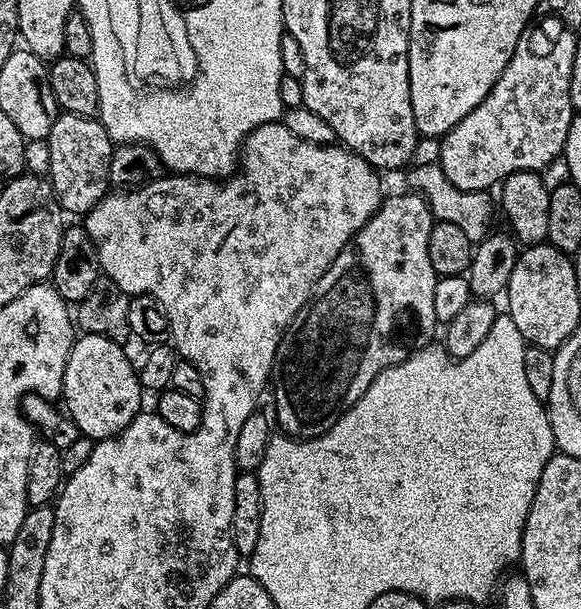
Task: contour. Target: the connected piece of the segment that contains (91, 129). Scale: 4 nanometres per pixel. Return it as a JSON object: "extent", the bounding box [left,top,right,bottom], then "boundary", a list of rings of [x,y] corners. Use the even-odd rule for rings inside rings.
{"extent":[45,112,115,216],"boundary":[[[65,112],[59,113],[58,119],[52,124],[52,132],[45,140],[48,144],[48,153],[52,155],[48,181],[50,187],[54,189],[56,200],[67,215],[79,214],[79,216],[85,216],[89,214],[90,209],[99,200],[105,198],[111,189],[110,161],[112,160],[115,143],[111,142],[108,132],[97,117],[85,118],[84,116],[76,116]]]}

